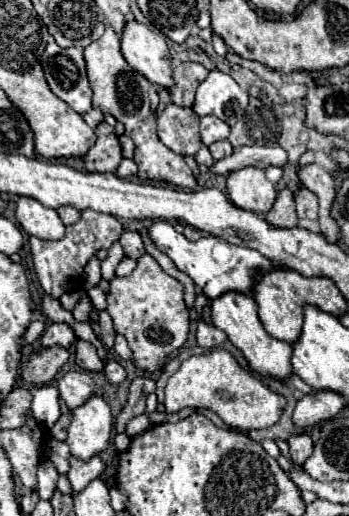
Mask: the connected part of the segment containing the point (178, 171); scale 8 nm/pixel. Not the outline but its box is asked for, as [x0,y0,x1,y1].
[84,28,196,190]

